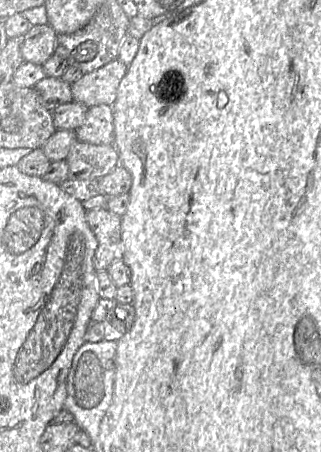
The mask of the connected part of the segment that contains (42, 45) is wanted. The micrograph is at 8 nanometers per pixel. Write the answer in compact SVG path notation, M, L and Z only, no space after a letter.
M49 24L32 25L21 44L24 61L43 65L55 52L56 39L57 33Z

